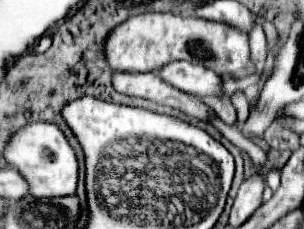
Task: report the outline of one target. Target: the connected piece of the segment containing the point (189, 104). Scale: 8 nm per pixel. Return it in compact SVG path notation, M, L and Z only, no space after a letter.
M112 72L112 86L120 94L148 98L158 104L168 104L172 108L178 108L186 112L188 116L196 116L206 120L208 112L212 112L206 104L202 104L192 94L186 94L166 82L154 72Z

